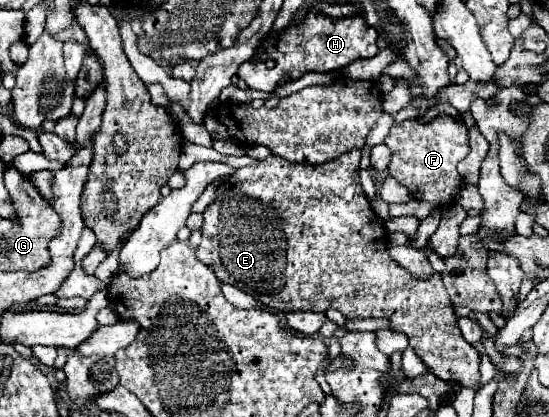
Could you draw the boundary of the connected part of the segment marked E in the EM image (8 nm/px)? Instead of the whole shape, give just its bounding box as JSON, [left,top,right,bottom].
[196,149,480,387]

